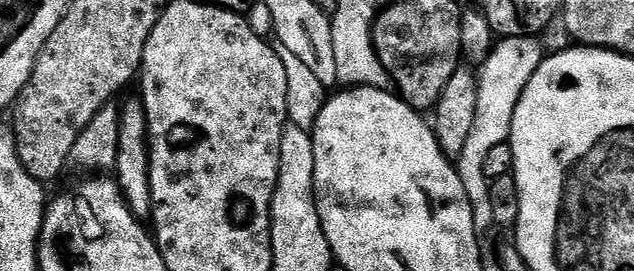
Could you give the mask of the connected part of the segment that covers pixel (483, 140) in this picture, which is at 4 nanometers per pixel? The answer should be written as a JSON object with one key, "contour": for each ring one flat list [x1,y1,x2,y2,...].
{"contour":[[536,37,501,38,492,47,484,63,479,66,477,74,477,111,475,126,471,128,471,136,467,136,467,144,463,144,461,155,455,160,457,175,463,180,463,188,467,188,467,196,471,200,475,228,479,232,494,229,491,216,491,200,489,199,489,182,483,176,485,157,491,153,495,144,508,142,511,124,515,116,515,108,535,72,539,68,543,51]]}

